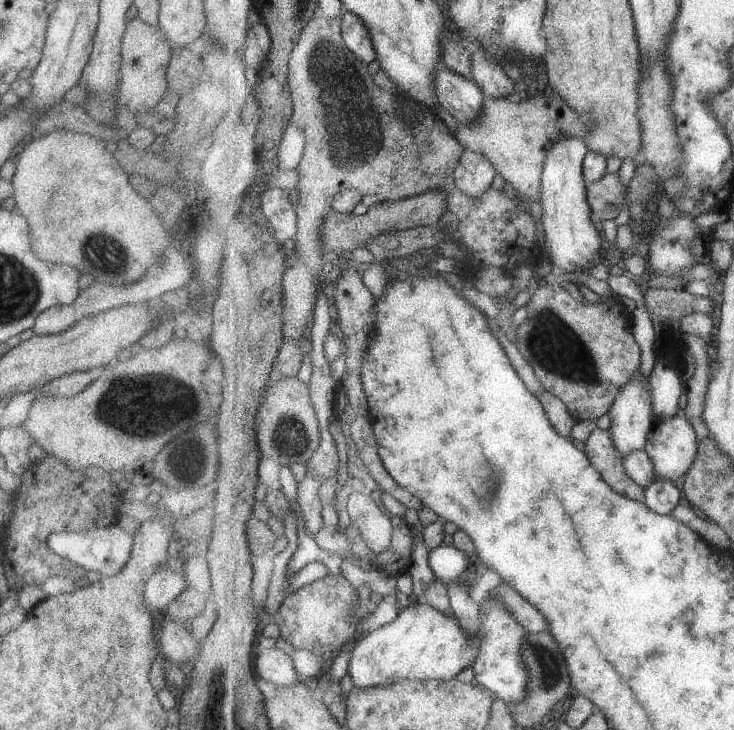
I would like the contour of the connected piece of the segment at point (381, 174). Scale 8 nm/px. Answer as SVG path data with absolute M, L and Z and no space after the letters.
M344 16L336 20L318 18L314 30L304 38L306 44L298 44L290 62L290 86L294 97L294 114L291 123L298 126L306 137L304 154L298 166L300 191L299 231L297 242L298 262L286 270L286 295L284 301L286 339L300 340L309 334L308 324L314 320L318 293L323 287L322 272L329 269L324 248L324 222L326 214L334 209L335 198L348 189L360 190L362 194L376 196L381 203L399 201L425 192L446 192L457 189L457 170L467 148L458 140L437 113L424 108L422 122L416 126L402 122L396 114L396 98L392 92L380 90L372 78L372 70L364 66L343 34Z

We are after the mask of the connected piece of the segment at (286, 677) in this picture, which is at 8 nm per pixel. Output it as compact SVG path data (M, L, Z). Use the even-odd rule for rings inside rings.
M262 642L259 645L255 668L259 678L264 678L275 686L290 688L302 681L292 655L271 643Z

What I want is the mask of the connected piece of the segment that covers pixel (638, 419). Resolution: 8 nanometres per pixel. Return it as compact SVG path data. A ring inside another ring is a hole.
M641 372L636 374L636 378L620 392L617 402L610 412L612 425L612 438L616 442L616 448L626 456L630 456L634 450L645 450L646 444L650 438L650 432L653 432L653 426L657 417L654 412L654 402L652 402L652 388L650 388L652 375L643 378Z

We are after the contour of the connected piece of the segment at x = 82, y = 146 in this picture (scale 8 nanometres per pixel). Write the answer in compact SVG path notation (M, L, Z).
M72 130L35 134L16 153L14 162L16 169L11 181L15 188L16 210L30 226L32 250L40 260L72 266L80 275L92 274L96 282L106 286L126 286L134 280L138 282L148 268L163 262L164 248L171 244L172 233L164 228L147 197L130 185L129 174L122 170L117 158L106 149L102 140Z

